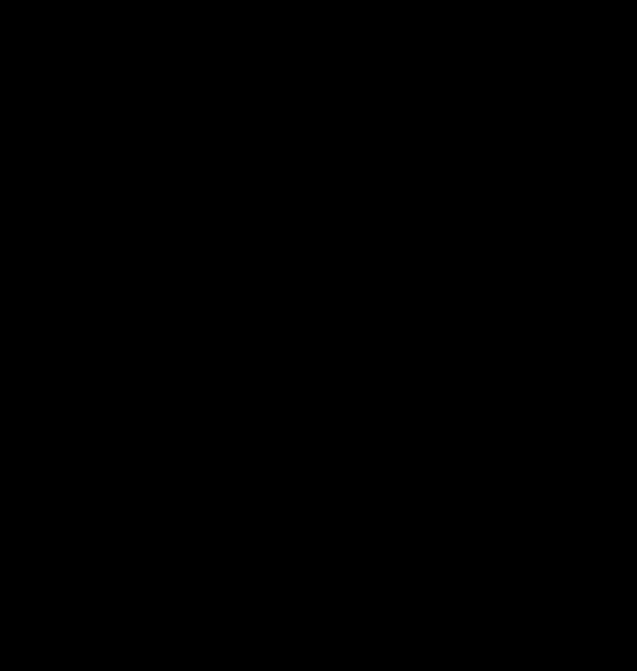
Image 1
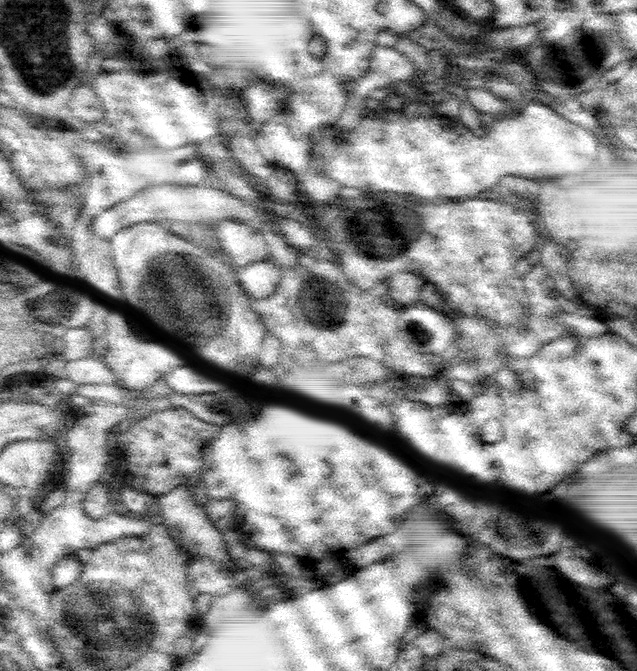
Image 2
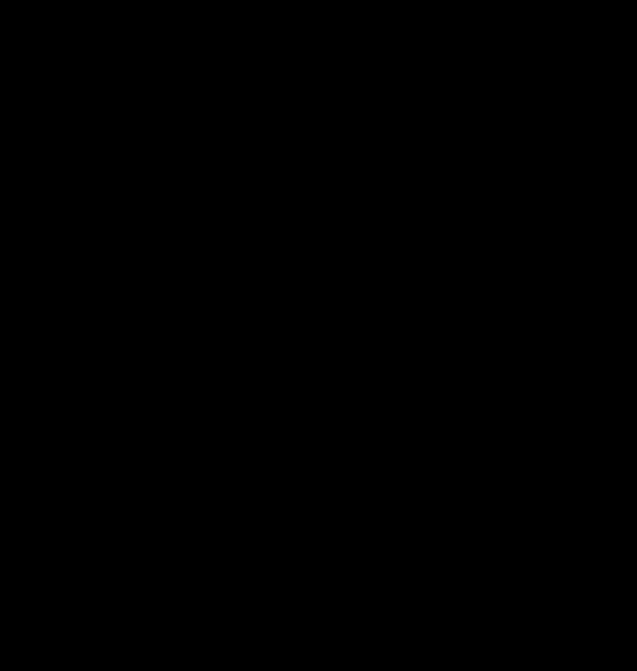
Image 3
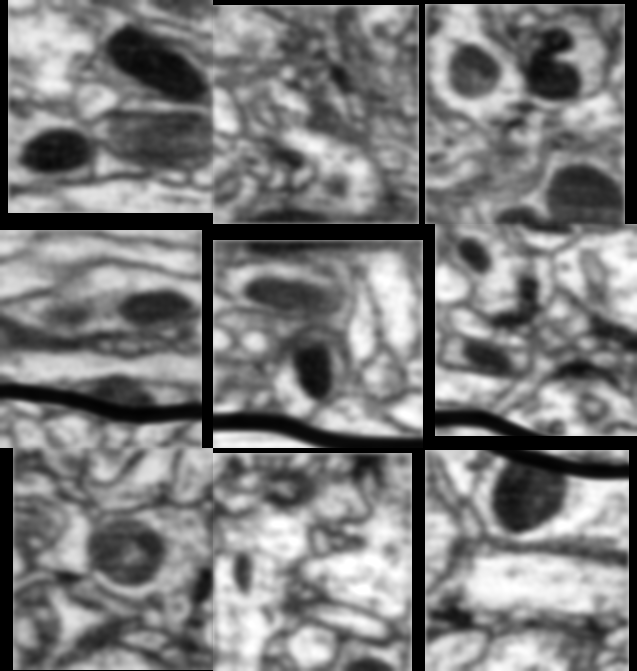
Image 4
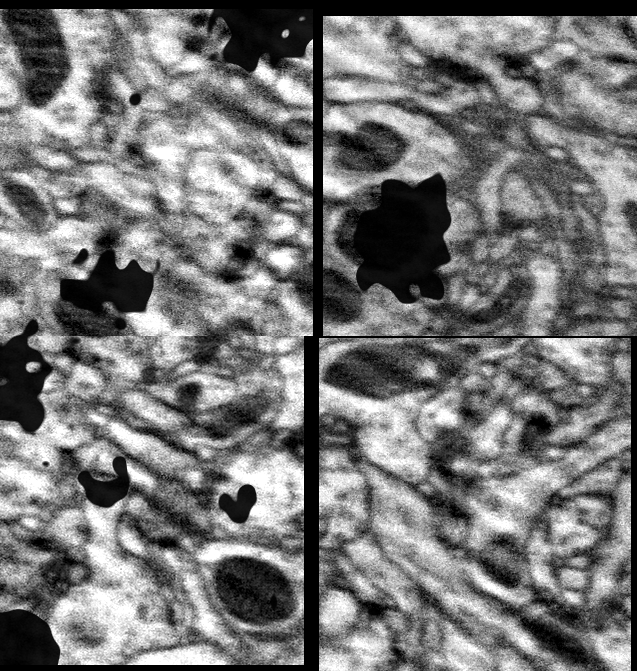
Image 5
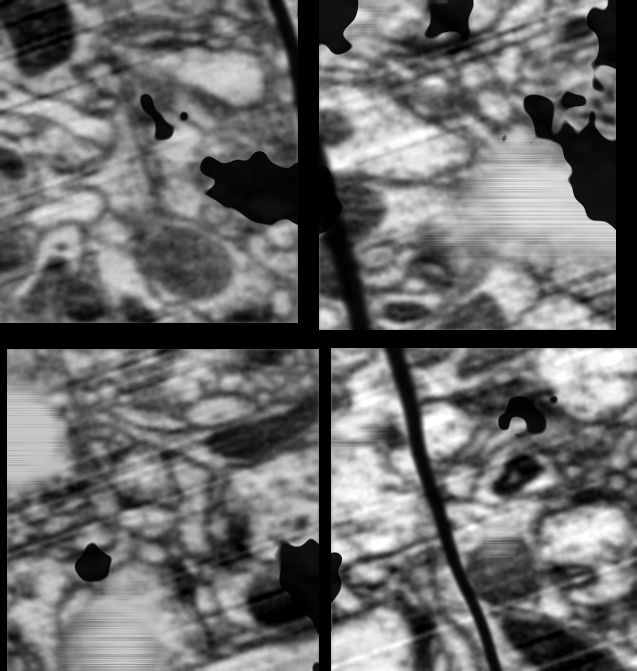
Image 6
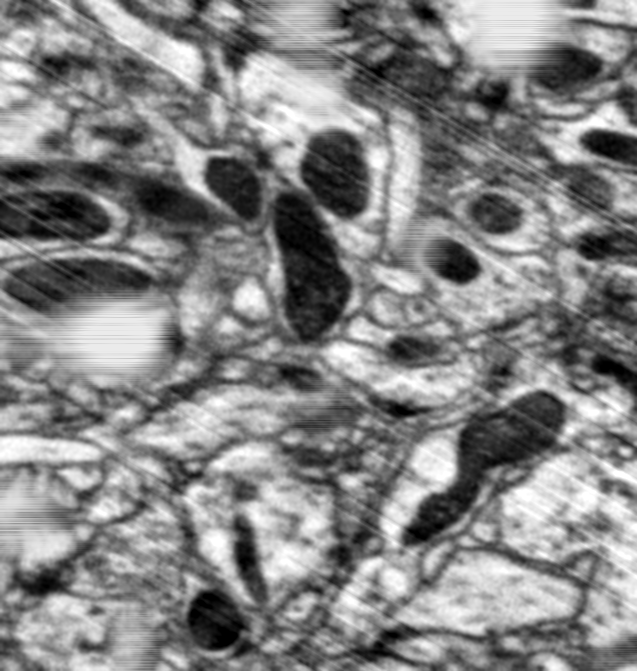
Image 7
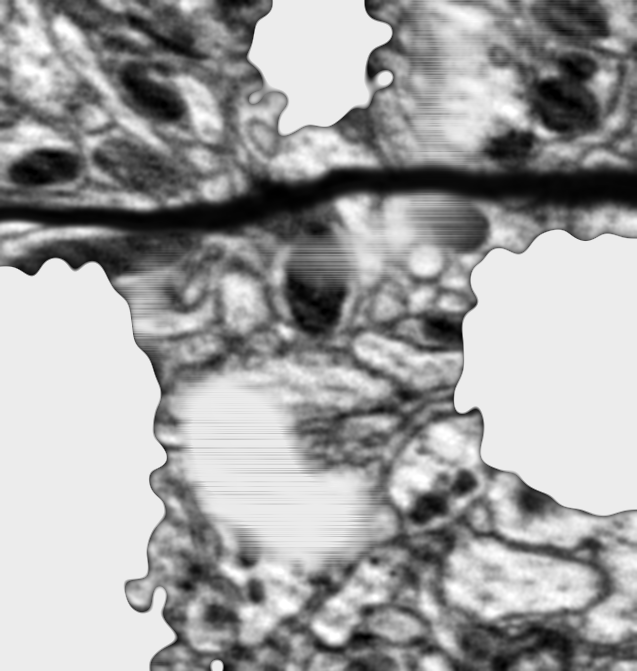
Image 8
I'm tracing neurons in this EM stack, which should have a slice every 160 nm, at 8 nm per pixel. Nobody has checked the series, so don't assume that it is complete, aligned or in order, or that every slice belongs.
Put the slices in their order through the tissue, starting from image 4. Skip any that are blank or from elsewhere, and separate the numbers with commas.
4, 8, 7, 2, 6, 5

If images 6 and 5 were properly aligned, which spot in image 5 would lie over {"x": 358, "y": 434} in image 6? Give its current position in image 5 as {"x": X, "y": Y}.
{"x": 325, "y": 428}

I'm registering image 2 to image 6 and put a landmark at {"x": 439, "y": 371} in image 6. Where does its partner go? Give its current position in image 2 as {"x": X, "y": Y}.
{"x": 435, "y": 377}

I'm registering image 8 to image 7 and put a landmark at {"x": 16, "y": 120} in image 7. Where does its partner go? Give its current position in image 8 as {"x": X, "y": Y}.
{"x": 17, "y": 144}

